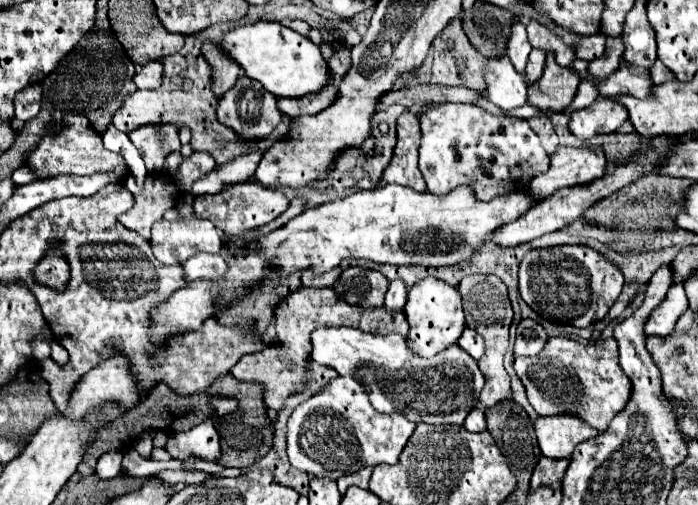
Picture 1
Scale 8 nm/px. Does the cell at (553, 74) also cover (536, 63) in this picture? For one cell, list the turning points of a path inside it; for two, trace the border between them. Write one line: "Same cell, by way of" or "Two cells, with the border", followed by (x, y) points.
Two cells, with the border (527, 85), (531, 85), (531, 83), (537, 82), (542, 77), (543, 69), (546, 65), (547, 53)

